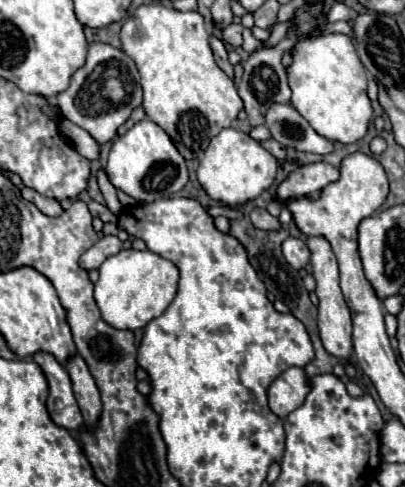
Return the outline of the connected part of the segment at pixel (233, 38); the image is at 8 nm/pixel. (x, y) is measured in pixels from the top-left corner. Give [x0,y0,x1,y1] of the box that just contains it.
[223,23,243,47]

